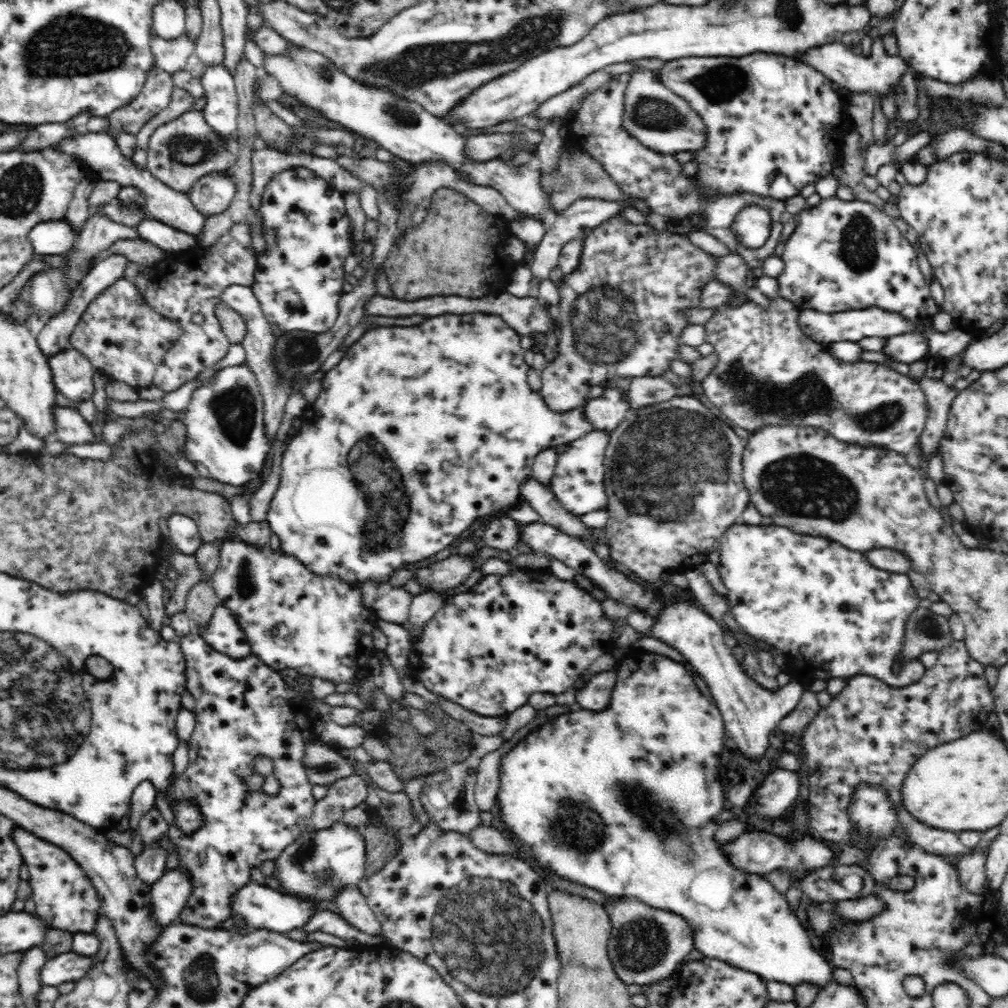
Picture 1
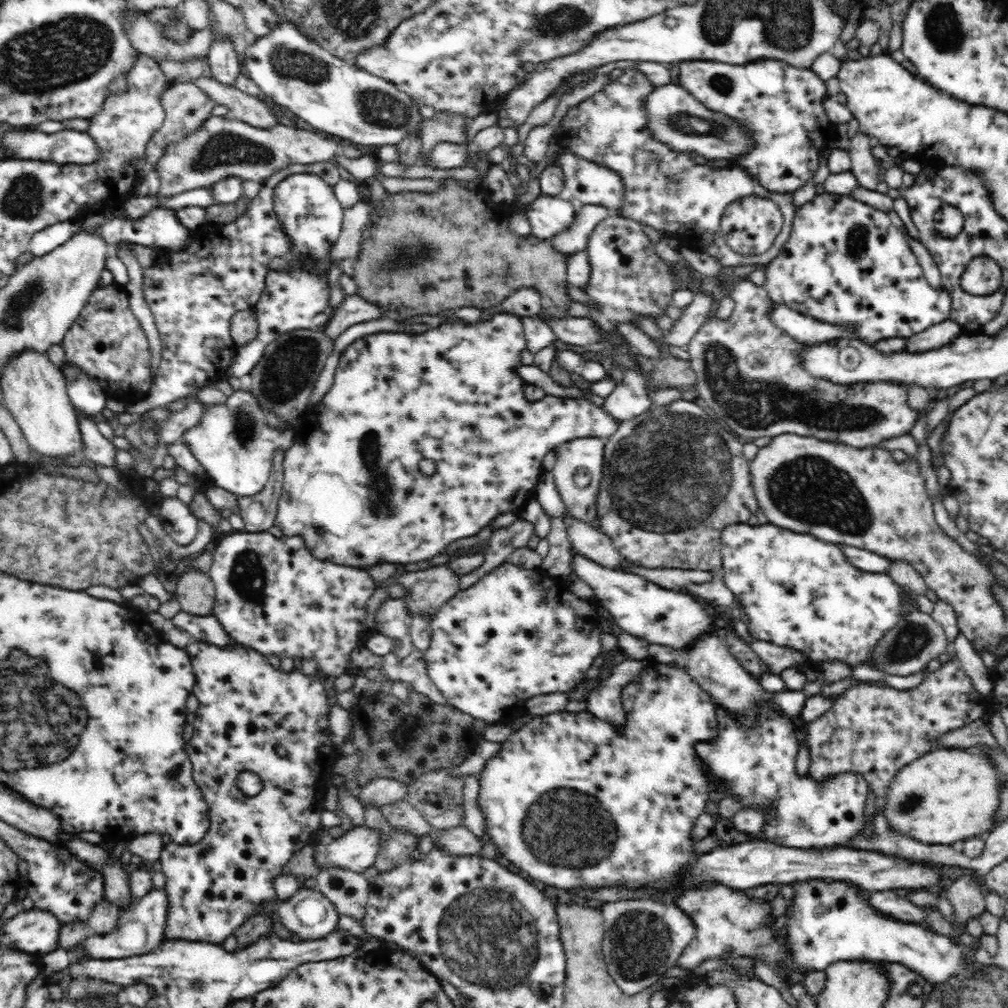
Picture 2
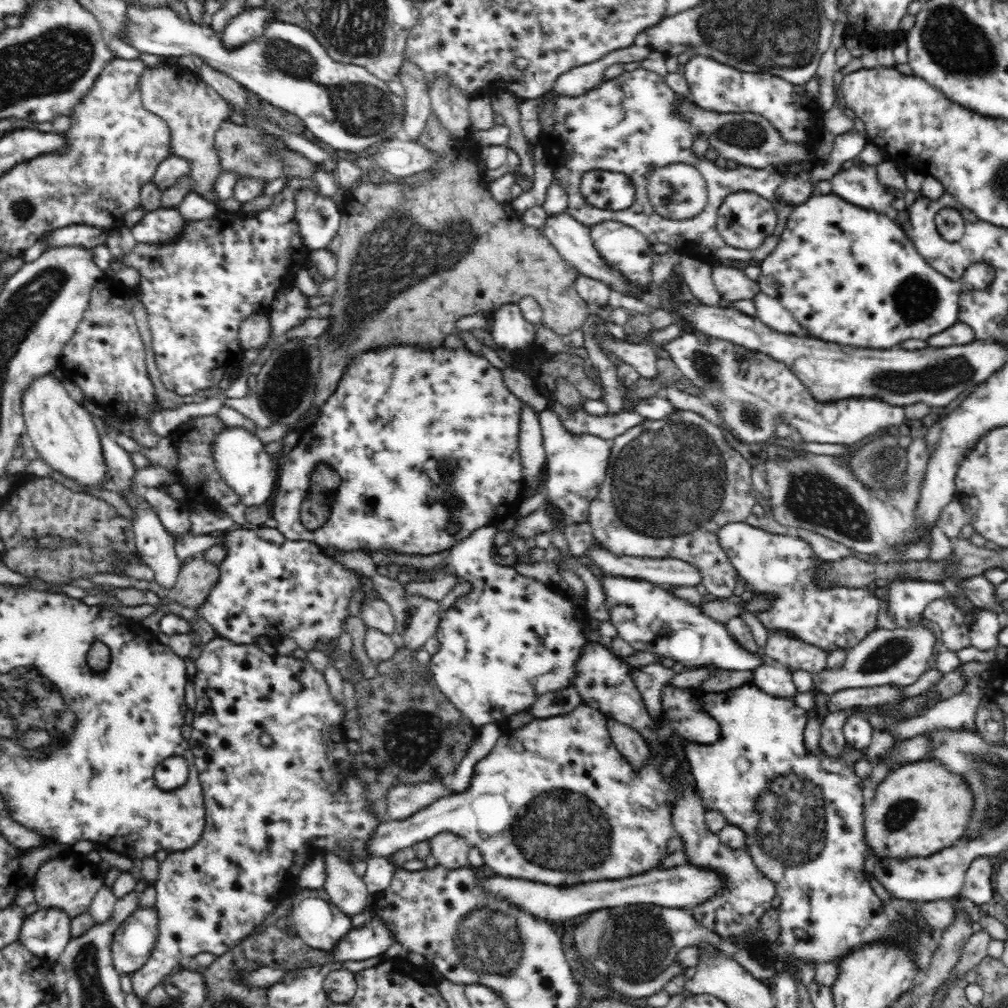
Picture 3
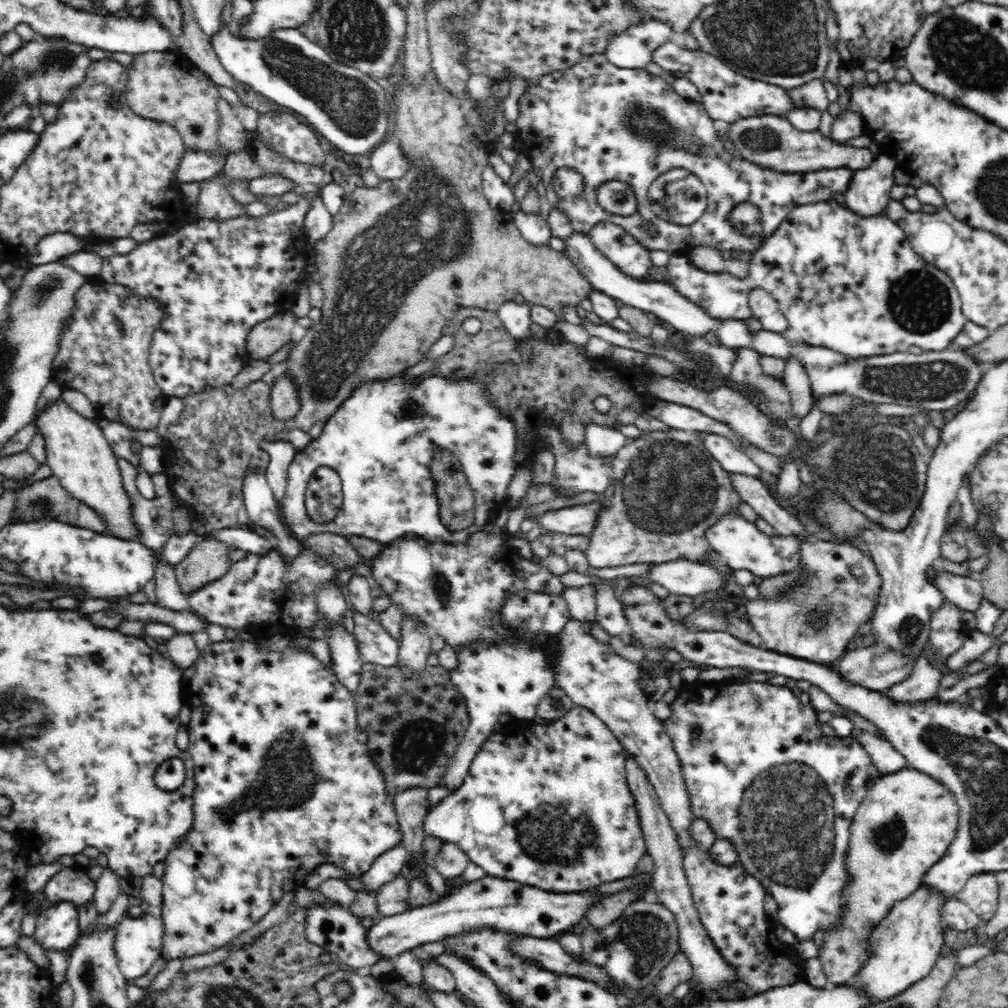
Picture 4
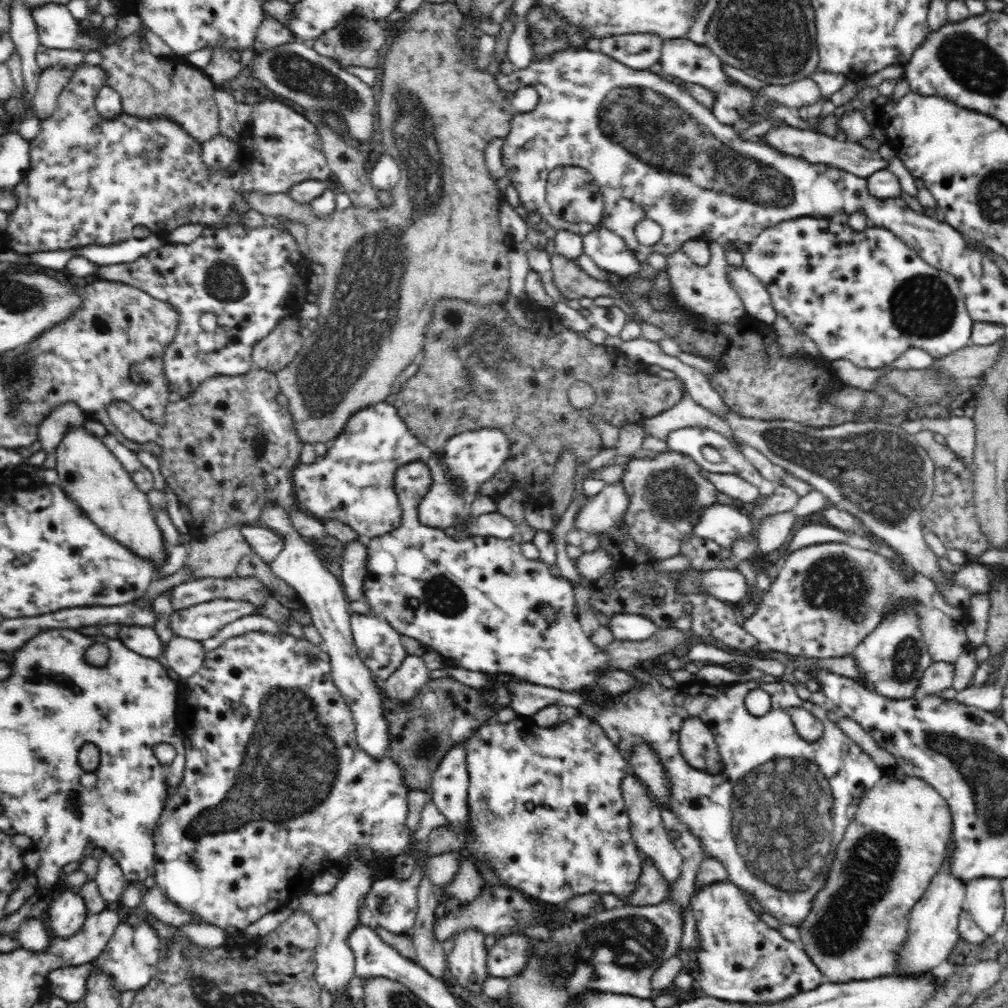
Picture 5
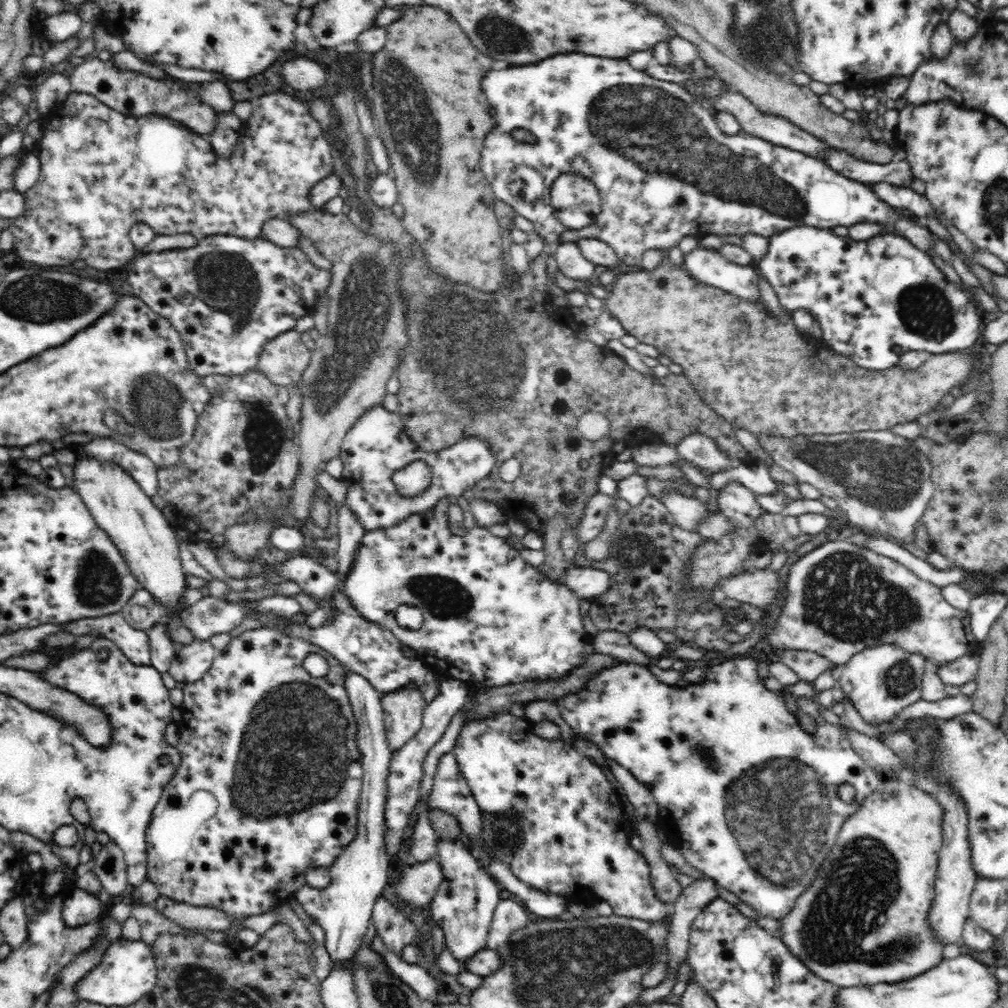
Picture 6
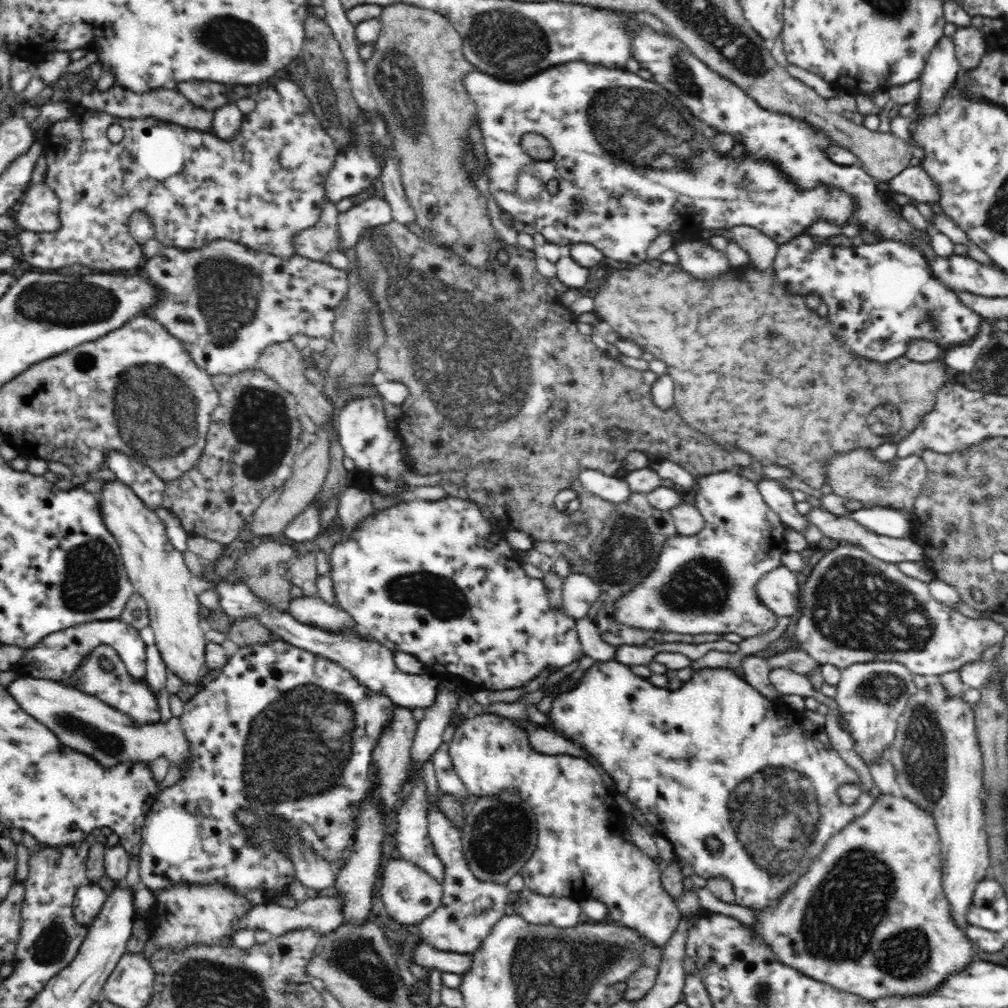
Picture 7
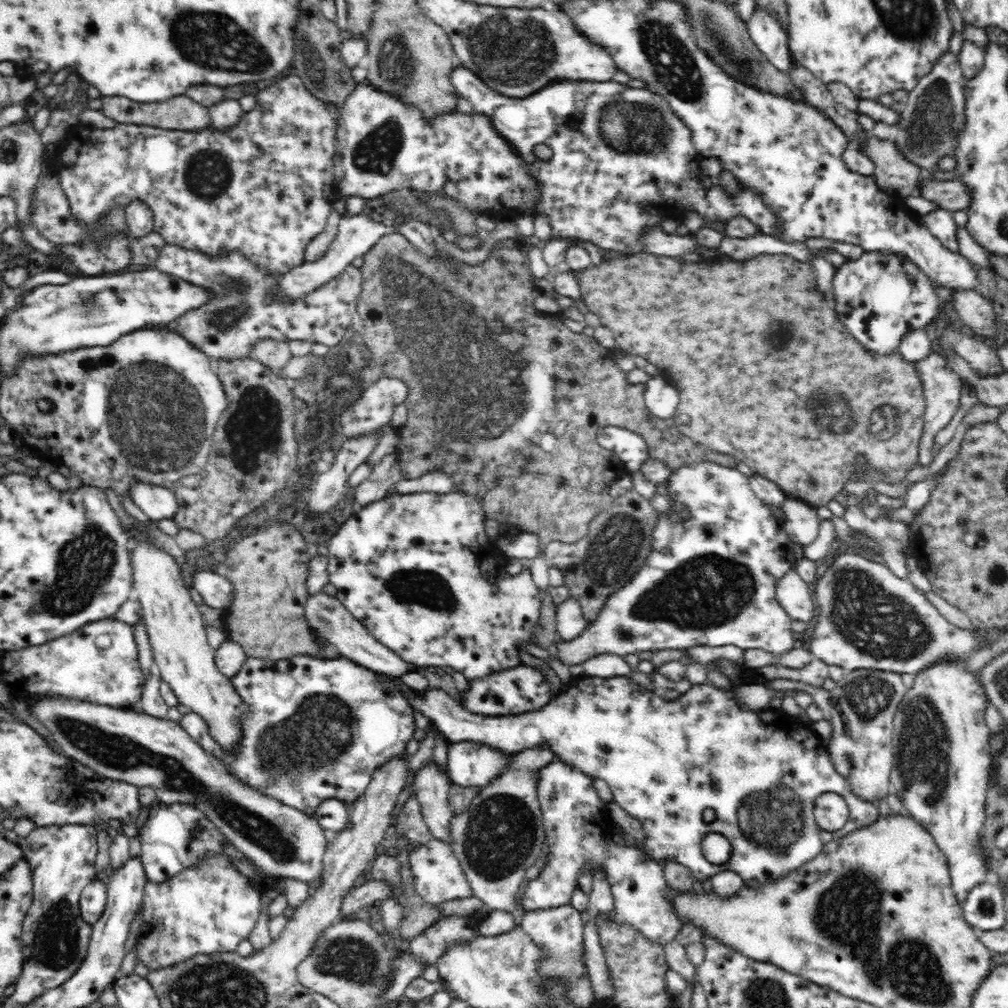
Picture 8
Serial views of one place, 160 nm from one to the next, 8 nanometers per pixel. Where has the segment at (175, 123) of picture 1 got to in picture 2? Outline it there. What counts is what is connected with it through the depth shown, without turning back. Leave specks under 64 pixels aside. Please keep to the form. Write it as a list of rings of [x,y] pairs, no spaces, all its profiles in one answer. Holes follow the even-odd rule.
[[[212,115],[200,128],[166,146],[166,152],[155,165],[161,181],[158,194],[140,198],[131,196],[123,202],[124,217],[131,220],[143,218],[156,209],[163,199],[170,199],[196,188],[212,187],[228,177],[262,184],[290,164],[314,164],[332,160],[336,150],[340,150],[338,144],[340,141],[334,137],[300,129],[299,126],[284,125],[282,122],[275,127],[261,129],[242,121]]]

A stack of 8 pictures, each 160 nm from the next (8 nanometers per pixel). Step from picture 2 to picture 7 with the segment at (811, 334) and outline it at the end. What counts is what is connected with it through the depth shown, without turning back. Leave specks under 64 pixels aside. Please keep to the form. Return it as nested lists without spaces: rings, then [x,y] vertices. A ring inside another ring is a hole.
[[[683,240],[672,248],[680,256],[678,264],[682,264],[684,270],[690,270],[690,274],[697,279],[710,280],[728,272],[730,268],[736,268],[730,266],[724,252],[712,247],[708,240]]]

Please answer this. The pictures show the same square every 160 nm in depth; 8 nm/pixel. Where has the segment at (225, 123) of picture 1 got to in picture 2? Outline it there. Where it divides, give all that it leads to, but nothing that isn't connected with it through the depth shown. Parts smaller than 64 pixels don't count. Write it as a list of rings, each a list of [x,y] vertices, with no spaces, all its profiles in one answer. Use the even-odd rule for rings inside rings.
[[[222,35],[211,44],[207,60],[211,68],[210,77],[214,77],[219,83],[235,86],[240,65],[238,65],[238,53],[230,37]]]

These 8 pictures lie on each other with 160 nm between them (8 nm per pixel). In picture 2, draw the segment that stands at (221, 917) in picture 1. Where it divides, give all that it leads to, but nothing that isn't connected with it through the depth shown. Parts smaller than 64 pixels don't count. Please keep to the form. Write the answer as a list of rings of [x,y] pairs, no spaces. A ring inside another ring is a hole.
[[[196,641],[191,645],[188,644],[185,650],[188,657],[190,657],[195,677],[193,694],[200,700],[200,708],[195,711],[196,719],[192,722],[194,735],[188,742],[190,746],[188,744],[185,745],[185,750],[188,753],[188,758],[192,761],[192,778],[200,788],[205,802],[209,807],[210,824],[206,836],[196,844],[180,845],[170,842],[162,849],[159,861],[160,866],[162,866],[161,871],[166,876],[166,883],[163,888],[165,888],[168,899],[167,919],[162,942],[178,940],[222,945],[229,936],[234,934],[238,926],[242,926],[250,916],[256,916],[260,913],[260,904],[262,902],[276,900],[274,878],[286,874],[282,869],[284,868],[284,864],[298,850],[306,848],[306,844],[313,843],[315,833],[322,828],[320,816],[322,816],[324,809],[328,770],[330,763],[335,759],[333,754],[335,747],[330,742],[331,727],[329,726],[329,712],[331,706],[328,704],[326,688],[323,688],[322,682],[316,676],[305,676],[299,667],[291,672],[276,670],[270,664],[267,656],[254,651],[254,649],[244,647],[241,644],[236,643],[227,647],[218,647],[213,644]],[[246,770],[248,772],[254,772],[254,774],[258,774],[262,778],[264,788],[256,796],[243,795],[240,788],[236,785],[238,774],[240,772],[246,772]]]

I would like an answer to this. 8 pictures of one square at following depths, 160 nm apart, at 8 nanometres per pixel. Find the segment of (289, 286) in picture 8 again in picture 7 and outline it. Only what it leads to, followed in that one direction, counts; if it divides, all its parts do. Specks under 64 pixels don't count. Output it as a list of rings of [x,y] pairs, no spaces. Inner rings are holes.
[[[370,196],[370,200],[356,201],[353,209],[339,215],[340,247],[355,249],[363,236],[364,230],[388,224],[392,221],[392,209],[386,198]]]

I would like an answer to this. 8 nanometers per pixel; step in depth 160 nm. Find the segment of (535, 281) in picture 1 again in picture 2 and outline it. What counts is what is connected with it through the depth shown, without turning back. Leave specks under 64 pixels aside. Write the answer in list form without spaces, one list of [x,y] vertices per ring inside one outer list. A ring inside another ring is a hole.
[[[583,205],[582,208],[576,208],[572,226],[555,235],[550,242],[562,255],[568,256],[586,251],[588,238],[596,225],[613,214],[615,210],[610,207]],[[520,288],[496,307],[484,309],[481,322],[492,321],[495,315],[509,313],[520,317],[537,318],[543,311],[541,295],[535,288]]]

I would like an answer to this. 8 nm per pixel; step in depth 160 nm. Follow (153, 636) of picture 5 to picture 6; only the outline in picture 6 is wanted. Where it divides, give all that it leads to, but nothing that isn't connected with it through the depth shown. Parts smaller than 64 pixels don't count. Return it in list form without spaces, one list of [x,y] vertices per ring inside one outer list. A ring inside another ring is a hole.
[[[120,613],[67,622],[61,630],[76,636],[98,634],[114,642],[130,662],[151,664],[149,636],[144,630],[132,628]]]

